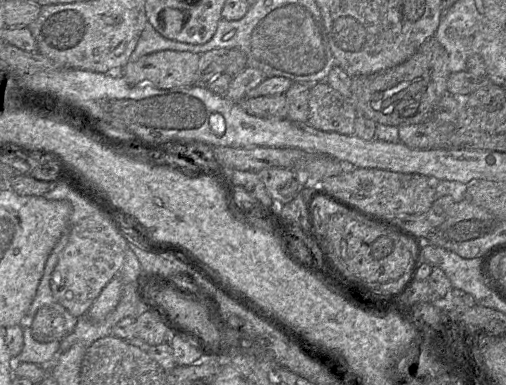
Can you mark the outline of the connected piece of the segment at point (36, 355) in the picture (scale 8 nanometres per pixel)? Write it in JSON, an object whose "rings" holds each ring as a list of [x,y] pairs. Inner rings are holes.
{"rings":[[[29,321],[23,325],[23,349],[17,357],[17,362],[29,362],[40,366],[50,366],[59,354],[61,340],[54,340],[47,343],[36,341],[31,332]]]}

